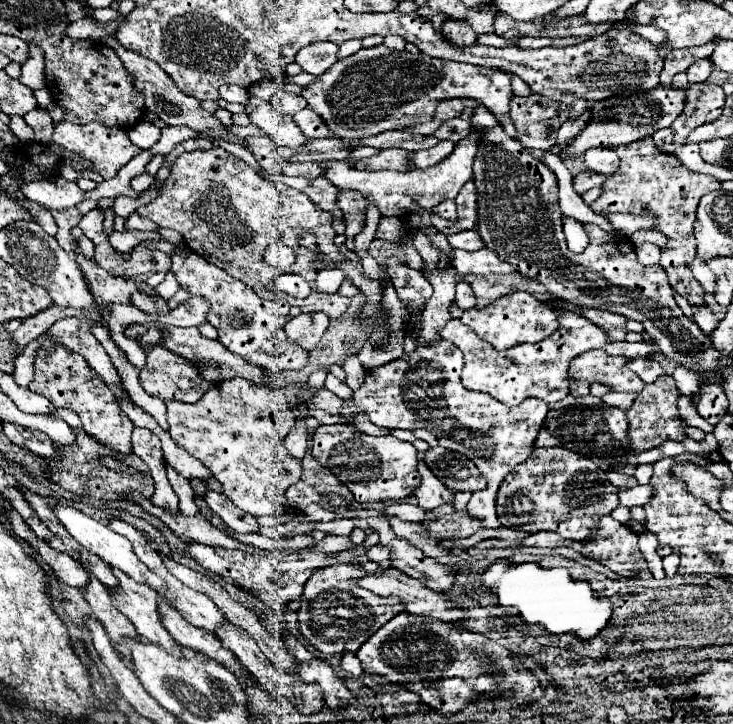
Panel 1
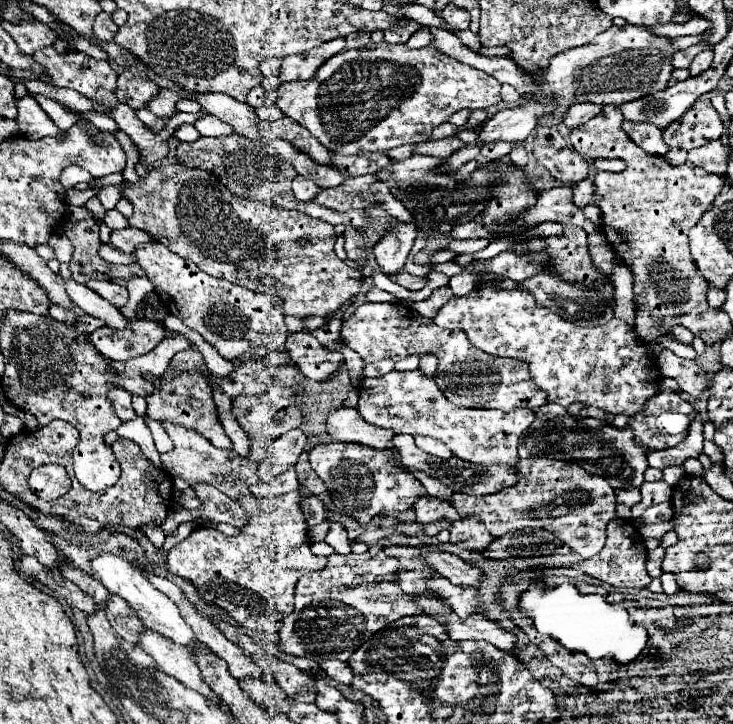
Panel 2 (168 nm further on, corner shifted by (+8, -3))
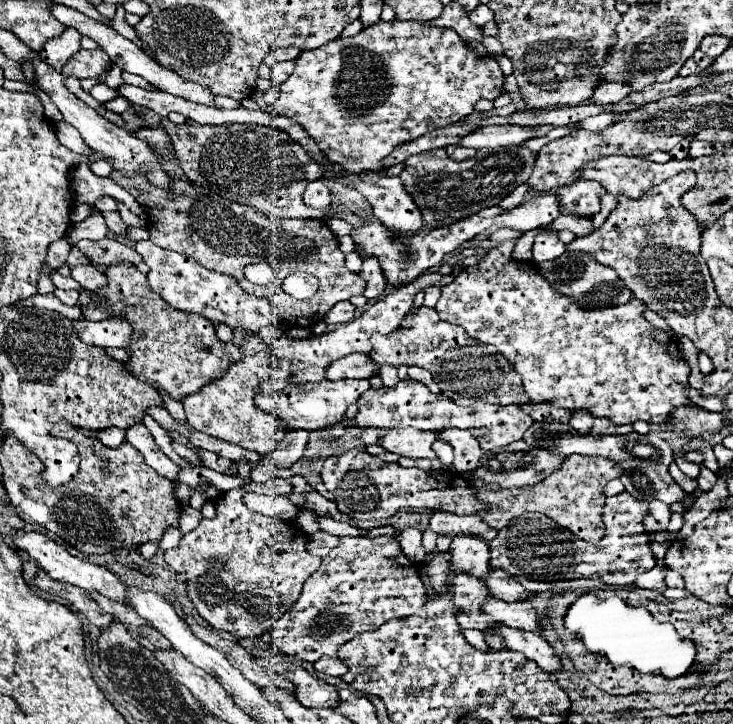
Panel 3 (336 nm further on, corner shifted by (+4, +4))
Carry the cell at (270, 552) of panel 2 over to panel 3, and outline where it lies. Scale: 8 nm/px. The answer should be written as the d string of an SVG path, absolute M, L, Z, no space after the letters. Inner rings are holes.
M273 478L265 484L249 484L243 488L235 488L225 492L221 498L215 500L217 516L213 520L203 518L199 526L191 532L187 532L177 548L171 548L165 552L165 562L187 580L187 592L193 600L199 616L203 616L213 628L227 630L235 636L261 636L265 630L269 630L289 608L299 600L301 586L309 574L315 572L315 568L321 564L321 556L313 556L307 550L307 534L297 530L291 522L283 522L279 518L269 518L257 512L251 512L243 504L245 492L257 492L257 494L275 494L281 492L283 496L291 494L291 486L283 478Z

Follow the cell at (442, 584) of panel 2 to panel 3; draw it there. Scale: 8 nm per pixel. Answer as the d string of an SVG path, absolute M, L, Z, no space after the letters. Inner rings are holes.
M490 597L482 607L482 612L493 616L493 620L497 622L505 622L511 628L521 628L521 630L539 630L539 616L533 610L533 606L525 600L525 602L509 602L505 606L503 600L495 600Z

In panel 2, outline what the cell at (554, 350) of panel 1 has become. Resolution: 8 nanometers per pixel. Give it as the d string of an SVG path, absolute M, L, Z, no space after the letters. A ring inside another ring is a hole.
M365 303L357 307L355 313L343 323L341 339L367 363L407 355L437 355L437 387L447 399L451 399L451 403L459 407L511 411L515 407L537 409L547 403L543 391L533 391L527 363L487 355L473 347L463 331L437 327L433 319L421 317L417 311L405 307L403 303Z

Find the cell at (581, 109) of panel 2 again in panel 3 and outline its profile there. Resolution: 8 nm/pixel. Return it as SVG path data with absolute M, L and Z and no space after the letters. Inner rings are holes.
M603 82L593 90L593 96L587 100L591 104L613 104L625 98L631 90L623 82Z

